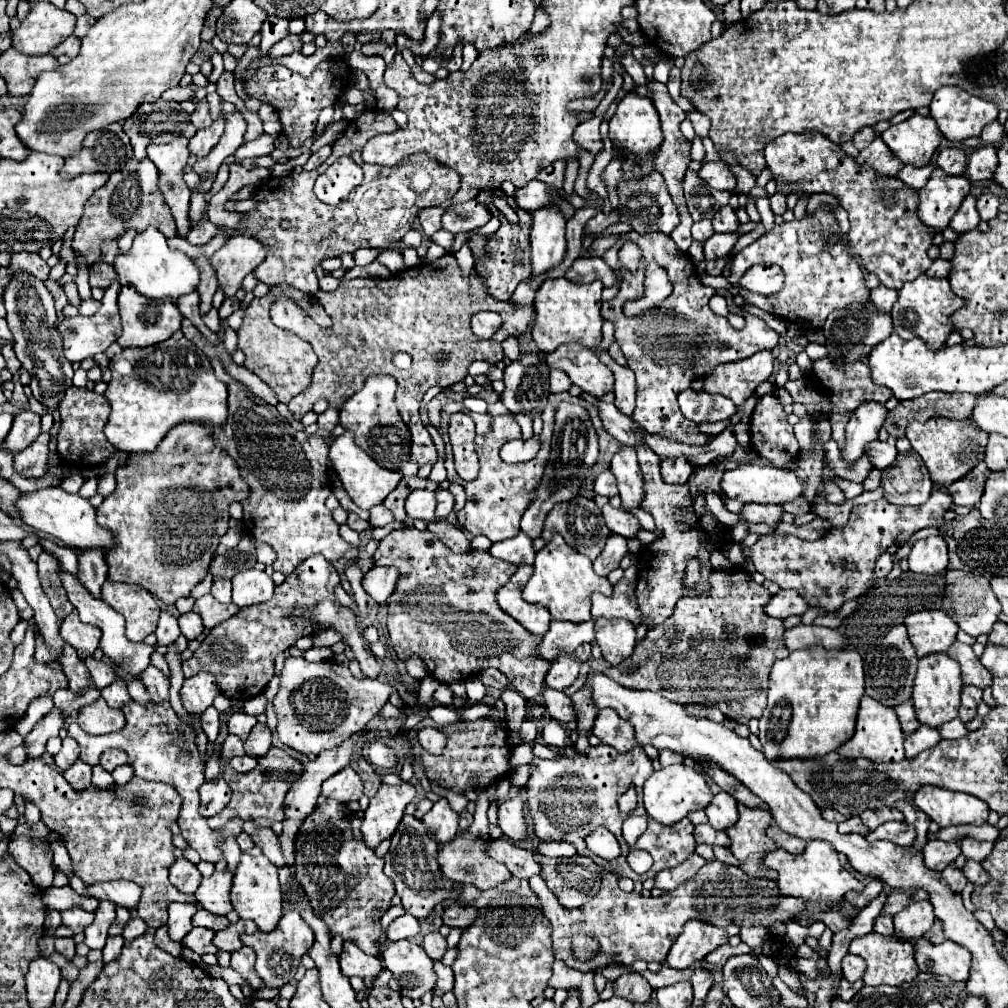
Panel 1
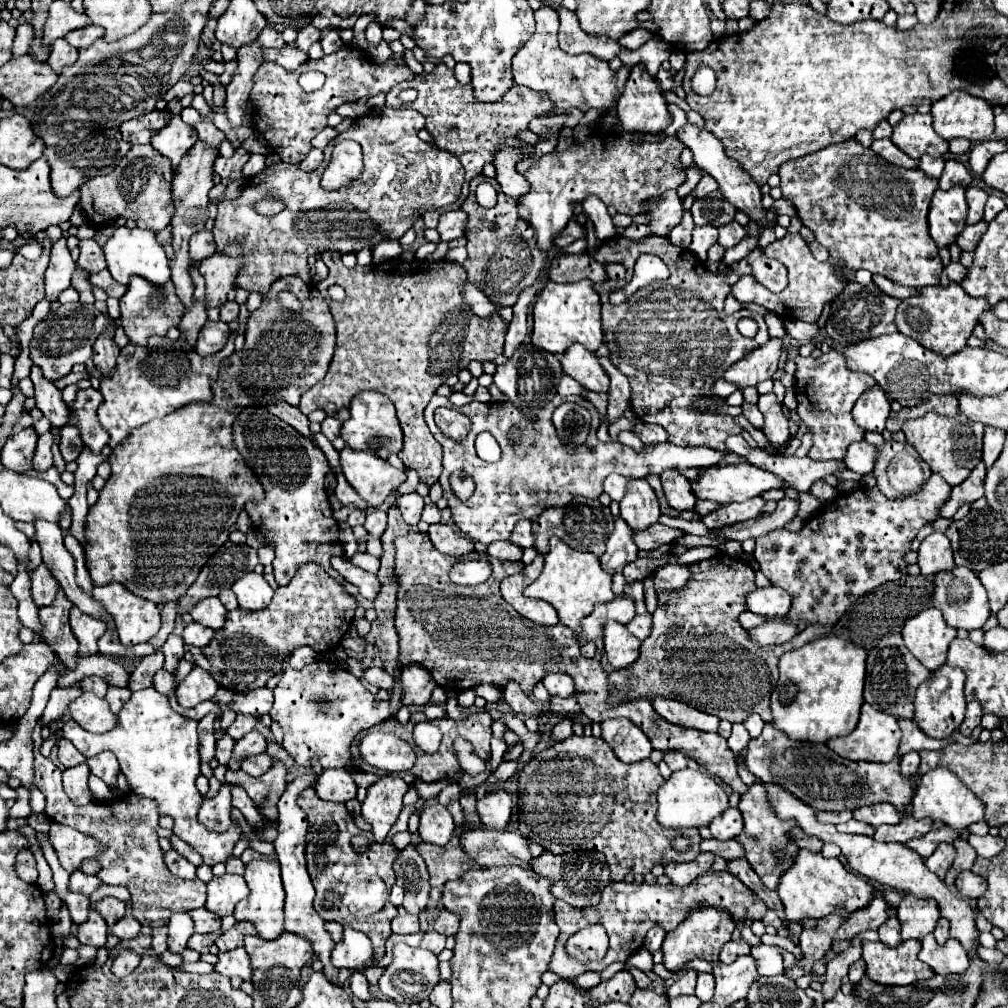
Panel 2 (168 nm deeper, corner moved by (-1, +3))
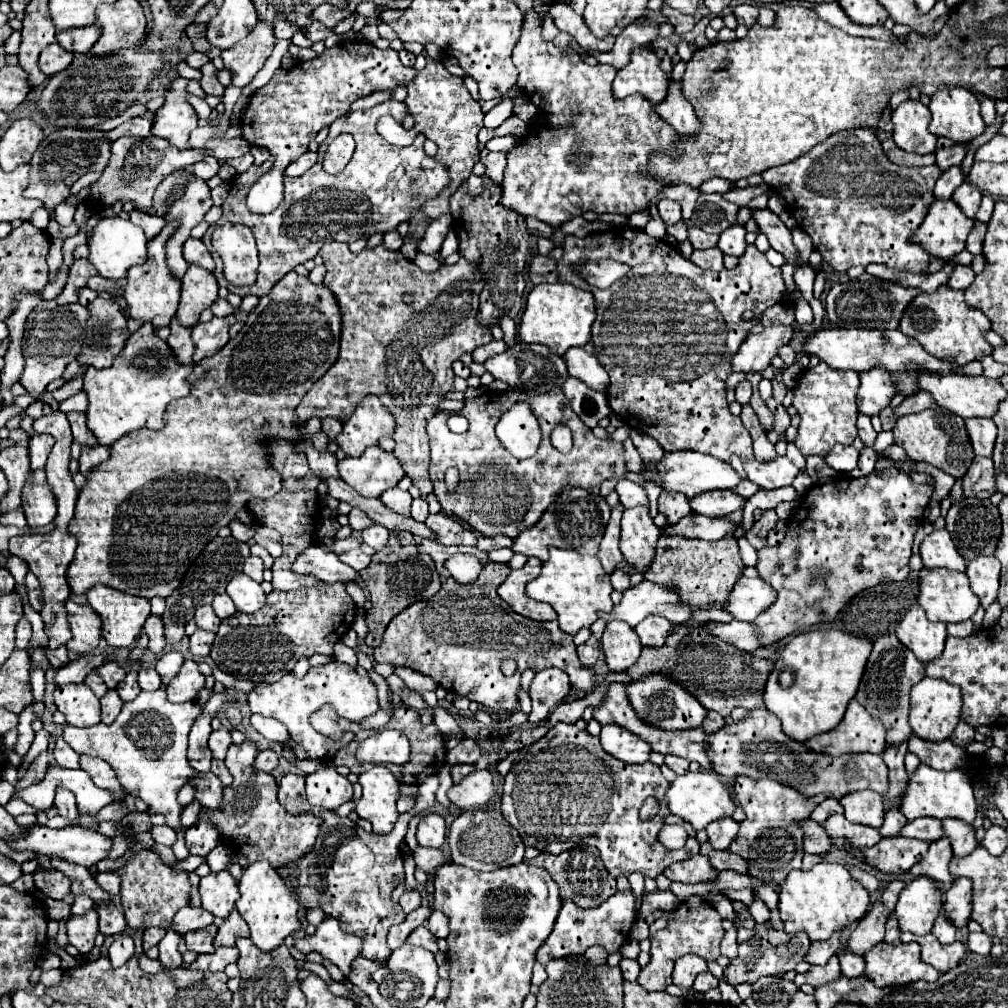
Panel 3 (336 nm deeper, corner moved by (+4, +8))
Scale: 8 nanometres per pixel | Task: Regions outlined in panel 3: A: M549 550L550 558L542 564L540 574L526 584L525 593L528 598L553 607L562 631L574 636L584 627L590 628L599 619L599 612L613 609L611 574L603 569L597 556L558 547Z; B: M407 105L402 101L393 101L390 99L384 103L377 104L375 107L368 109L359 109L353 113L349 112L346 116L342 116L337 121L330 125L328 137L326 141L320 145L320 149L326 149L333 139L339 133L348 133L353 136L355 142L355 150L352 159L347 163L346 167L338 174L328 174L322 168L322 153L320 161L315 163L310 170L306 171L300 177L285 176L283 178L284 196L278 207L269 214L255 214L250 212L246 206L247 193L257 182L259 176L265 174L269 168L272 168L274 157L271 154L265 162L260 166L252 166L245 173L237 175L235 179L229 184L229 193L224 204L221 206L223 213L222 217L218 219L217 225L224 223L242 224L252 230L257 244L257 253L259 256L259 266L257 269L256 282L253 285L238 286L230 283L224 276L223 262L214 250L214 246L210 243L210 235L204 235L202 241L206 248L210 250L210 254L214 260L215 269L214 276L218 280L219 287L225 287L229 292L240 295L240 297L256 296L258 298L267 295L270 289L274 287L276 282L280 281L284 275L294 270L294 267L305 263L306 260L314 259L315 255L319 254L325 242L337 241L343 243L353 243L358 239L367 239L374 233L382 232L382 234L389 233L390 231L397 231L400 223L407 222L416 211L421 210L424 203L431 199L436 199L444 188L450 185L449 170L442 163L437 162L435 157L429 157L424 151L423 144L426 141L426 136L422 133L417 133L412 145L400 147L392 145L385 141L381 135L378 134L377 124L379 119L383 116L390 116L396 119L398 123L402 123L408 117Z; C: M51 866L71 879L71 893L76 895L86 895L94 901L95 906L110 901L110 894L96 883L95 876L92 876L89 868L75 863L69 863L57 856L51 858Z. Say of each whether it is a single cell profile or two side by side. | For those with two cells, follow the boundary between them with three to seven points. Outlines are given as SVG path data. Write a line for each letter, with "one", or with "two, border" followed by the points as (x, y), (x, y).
A: one
B: one
C: one

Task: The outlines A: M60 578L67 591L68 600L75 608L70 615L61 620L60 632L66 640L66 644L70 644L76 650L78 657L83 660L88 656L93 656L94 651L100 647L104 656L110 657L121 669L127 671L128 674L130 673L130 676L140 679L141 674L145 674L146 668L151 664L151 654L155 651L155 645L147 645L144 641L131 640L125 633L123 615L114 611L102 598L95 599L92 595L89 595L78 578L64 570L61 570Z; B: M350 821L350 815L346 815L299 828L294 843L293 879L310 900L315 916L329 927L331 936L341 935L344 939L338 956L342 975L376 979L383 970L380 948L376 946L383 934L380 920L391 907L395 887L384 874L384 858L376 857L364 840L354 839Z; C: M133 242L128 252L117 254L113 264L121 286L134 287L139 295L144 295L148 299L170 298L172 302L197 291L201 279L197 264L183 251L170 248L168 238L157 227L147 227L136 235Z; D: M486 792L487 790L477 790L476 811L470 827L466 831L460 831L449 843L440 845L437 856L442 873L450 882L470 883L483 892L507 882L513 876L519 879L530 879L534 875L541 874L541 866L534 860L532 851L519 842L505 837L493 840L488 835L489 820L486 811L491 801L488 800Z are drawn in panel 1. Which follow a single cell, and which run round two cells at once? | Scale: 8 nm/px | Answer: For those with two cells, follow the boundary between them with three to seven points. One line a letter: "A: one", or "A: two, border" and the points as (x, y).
A: two, border (75, 610), (82, 621), (91, 623), (99, 628), (99, 646)
B: two, border (345, 942), (350, 940), (367, 953), (379, 955)
C: one
D: two, border (493, 841), (487, 847), (488, 853), (499, 860), (512, 876)

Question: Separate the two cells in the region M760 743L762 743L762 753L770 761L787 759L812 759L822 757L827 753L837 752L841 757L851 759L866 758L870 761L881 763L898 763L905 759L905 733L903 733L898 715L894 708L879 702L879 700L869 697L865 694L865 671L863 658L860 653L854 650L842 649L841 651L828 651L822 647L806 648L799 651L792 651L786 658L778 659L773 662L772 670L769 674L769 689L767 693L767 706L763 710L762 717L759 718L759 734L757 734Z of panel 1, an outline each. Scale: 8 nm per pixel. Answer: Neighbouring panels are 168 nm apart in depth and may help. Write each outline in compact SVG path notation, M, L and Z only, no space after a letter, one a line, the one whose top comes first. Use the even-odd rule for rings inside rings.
M822 647L792 651L786 658L773 662L769 674L767 706L759 718L762 753L770 761L812 759L837 752L854 736L860 698L865 694L863 658L854 650L828 651Z
M864 694L860 698L854 736L839 747L837 755L851 759L866 758L881 763L898 763L905 759L904 741L905 733L894 708Z

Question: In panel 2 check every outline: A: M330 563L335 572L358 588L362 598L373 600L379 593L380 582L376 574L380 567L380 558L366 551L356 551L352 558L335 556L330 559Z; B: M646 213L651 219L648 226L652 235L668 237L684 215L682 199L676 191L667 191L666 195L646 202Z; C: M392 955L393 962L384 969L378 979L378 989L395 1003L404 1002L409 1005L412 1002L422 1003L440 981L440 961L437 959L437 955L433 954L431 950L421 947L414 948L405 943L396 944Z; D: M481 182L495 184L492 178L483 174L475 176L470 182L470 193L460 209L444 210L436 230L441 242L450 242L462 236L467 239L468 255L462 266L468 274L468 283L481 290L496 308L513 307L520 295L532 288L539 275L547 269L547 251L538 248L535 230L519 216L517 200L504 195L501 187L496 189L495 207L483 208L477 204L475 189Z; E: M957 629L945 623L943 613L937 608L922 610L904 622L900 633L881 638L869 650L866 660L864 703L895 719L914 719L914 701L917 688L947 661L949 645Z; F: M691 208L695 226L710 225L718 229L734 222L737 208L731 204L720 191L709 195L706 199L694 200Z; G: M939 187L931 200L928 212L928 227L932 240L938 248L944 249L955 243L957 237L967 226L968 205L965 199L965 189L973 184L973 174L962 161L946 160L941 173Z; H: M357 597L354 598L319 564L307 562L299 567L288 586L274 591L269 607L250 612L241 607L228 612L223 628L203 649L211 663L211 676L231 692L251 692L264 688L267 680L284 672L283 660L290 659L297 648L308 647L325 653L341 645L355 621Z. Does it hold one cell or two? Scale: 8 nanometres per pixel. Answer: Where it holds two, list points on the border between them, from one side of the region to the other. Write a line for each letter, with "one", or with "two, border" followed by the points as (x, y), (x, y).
A: two, border (348, 561), (362, 569), (375, 575)
B: one
C: one
D: two, border (459, 209), (466, 216), (466, 223), (463, 229), (464, 235)
E: two, border (901, 632), (904, 645), (930, 672)
F: one
G: two, border (965, 187), (954, 186), (948, 190), (938, 189)
H: one

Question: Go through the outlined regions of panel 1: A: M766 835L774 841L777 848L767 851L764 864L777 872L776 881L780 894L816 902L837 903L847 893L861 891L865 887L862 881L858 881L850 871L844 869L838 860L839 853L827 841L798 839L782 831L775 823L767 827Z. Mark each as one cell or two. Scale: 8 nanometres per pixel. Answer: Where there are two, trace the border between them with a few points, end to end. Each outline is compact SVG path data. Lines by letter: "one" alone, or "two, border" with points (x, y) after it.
A: two, border (807, 841), (805, 847), (799, 853), (777, 848)

